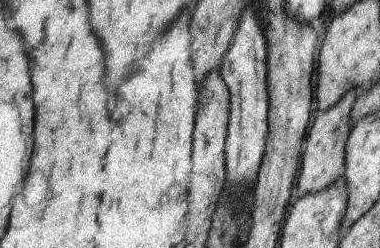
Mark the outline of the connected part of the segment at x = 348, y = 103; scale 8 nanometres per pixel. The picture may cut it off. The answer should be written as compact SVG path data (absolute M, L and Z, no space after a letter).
M355 89L349 90L329 110L325 112L317 111L309 132L305 134L305 140L300 150L301 168L299 168L299 178L297 178L297 193L299 196L315 194L315 192L325 190L329 184L333 184L344 176L344 146L352 125L349 113L357 98L357 93L358 91Z

